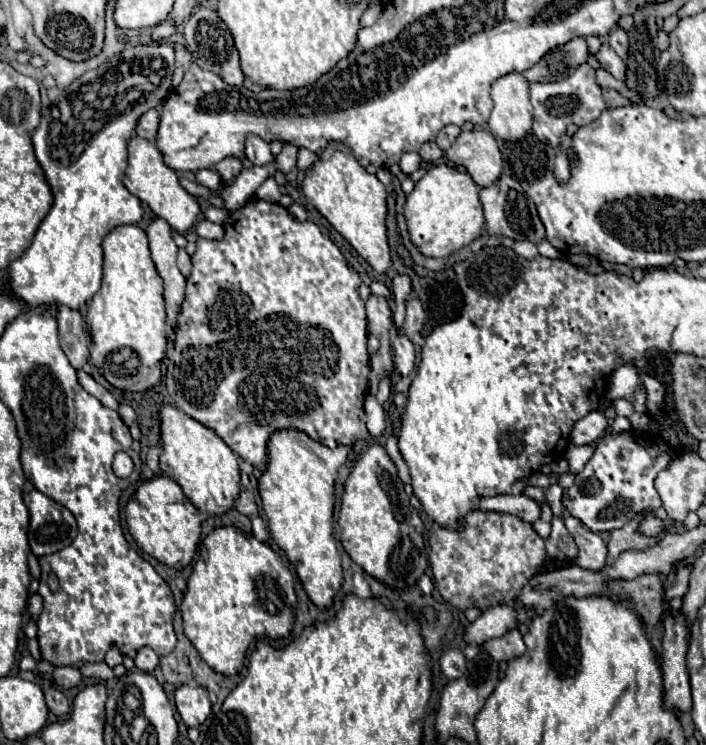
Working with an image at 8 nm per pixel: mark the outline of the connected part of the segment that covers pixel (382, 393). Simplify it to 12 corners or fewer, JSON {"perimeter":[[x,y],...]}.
{"perimeter":[[392,372],[382,376],[376,398],[380,404],[392,394]]}

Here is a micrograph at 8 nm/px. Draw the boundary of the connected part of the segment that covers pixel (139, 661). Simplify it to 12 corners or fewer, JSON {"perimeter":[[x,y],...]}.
{"perimeter":[[144,646],[136,652],[138,670],[154,672],[158,654]]}

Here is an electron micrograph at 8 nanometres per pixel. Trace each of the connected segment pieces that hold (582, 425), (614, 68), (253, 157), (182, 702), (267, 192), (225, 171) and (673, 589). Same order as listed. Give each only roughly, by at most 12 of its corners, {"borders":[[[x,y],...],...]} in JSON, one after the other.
{"borders":[[[590,412],[574,424],[574,444],[596,442],[606,432],[604,414]],[[610,46],[596,58],[614,78],[626,80],[626,62]],[[248,136],[246,158],[252,164],[272,162],[268,144]],[[180,686],[174,694],[182,722],[192,728],[210,716],[206,688]],[[274,178],[258,188],[256,198],[278,202],[280,188]],[[224,158],[214,166],[222,184],[234,182],[240,160]],[[680,566],[664,598],[682,598],[688,592],[690,568]]]}

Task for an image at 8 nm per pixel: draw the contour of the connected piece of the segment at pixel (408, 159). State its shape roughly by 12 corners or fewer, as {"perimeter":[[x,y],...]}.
{"perimeter":[[406,152],[398,164],[404,174],[420,168],[418,152]]}

